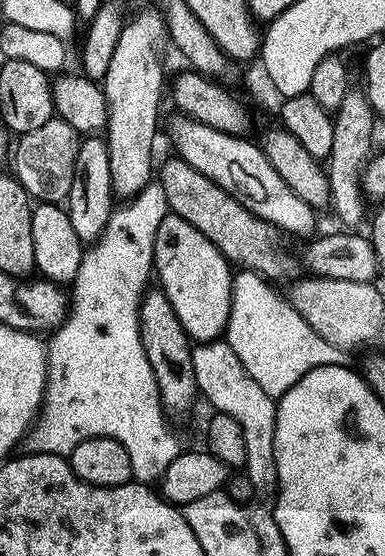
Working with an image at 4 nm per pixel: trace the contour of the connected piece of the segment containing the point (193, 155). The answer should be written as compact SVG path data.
M182 113L172 114L172 119L165 123L167 135L175 146L174 154L184 159L197 173L209 177L227 195L231 195L249 213L253 213L261 221L273 225L275 230L287 235L305 235L311 237L316 234L316 208L310 207L285 181L281 181L281 173L269 165L262 146L258 142L250 143L250 138L221 133L201 121L191 119Z

